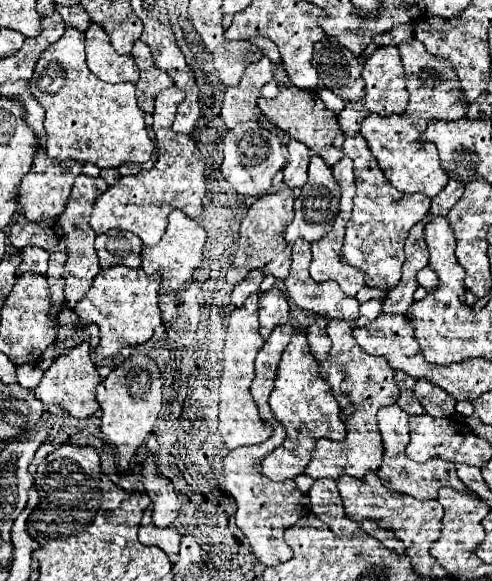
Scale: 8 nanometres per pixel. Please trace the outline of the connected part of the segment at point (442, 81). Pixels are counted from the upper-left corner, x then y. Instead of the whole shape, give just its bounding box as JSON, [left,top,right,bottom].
[361,37,467,197]

